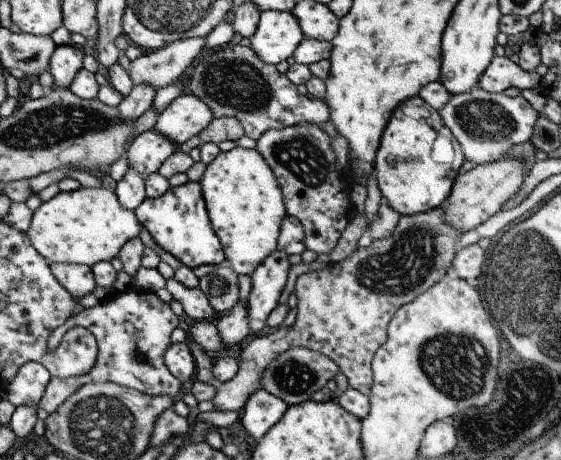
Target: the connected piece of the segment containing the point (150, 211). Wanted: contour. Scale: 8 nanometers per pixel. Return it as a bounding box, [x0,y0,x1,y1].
[133,181,225,269]

